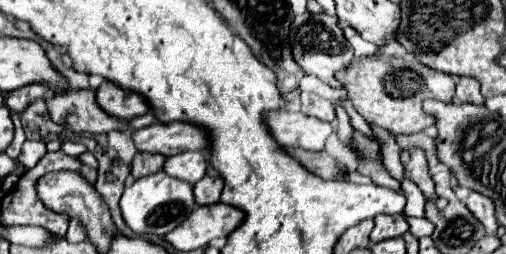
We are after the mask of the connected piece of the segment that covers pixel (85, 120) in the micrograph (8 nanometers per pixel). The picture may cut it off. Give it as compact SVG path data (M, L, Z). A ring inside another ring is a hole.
M70 90L66 96L54 96L48 100L48 110L56 124L62 124L74 132L108 134L112 130L124 132L130 126L130 122L102 112L92 90Z

